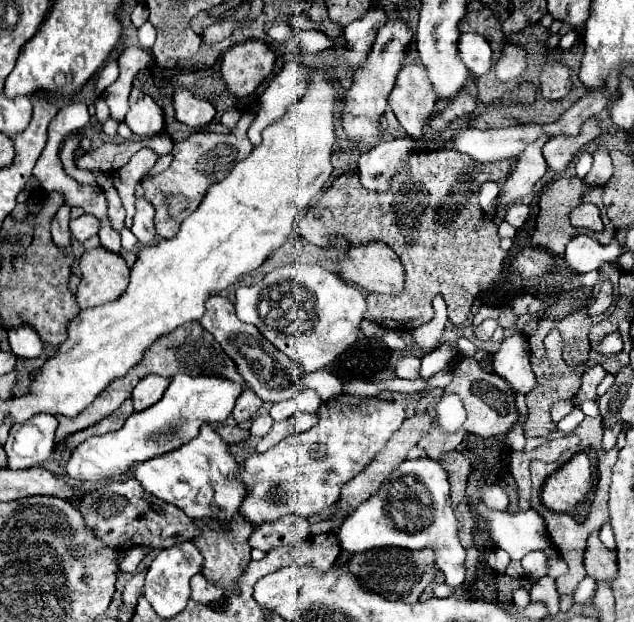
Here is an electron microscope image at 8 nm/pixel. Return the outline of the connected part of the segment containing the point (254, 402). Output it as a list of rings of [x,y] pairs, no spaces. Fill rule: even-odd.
[[[243,391],[235,403],[235,409],[233,409],[233,419],[235,423],[243,423],[243,421],[249,421],[257,415],[259,407],[263,405],[263,401],[253,393],[253,391]]]

